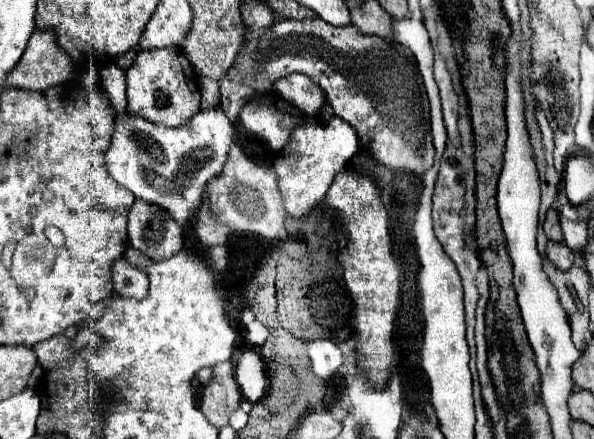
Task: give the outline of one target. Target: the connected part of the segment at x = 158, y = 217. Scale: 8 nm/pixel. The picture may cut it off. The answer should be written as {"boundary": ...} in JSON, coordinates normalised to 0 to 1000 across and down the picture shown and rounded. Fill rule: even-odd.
{"boundary":[[[231,460],[217,478],[217,551],[241,583],[271,597],[308,569],[308,519],[268,469]]]}

